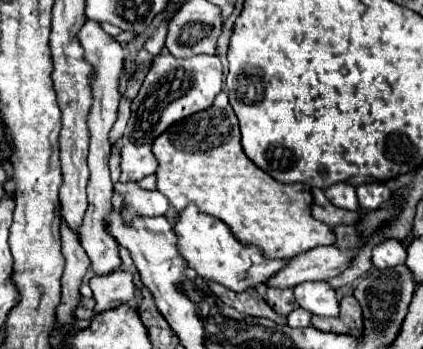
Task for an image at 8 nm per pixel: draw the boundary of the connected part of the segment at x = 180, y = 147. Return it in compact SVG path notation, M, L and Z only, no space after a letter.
M209 107L173 123L153 141L151 151L159 161L155 173L157 191L161 191L169 199L175 213L181 213L189 203L195 203L201 213L213 215L221 219L225 225L229 225L229 231L237 241L241 241L243 245L261 247L265 251L265 257L269 259L291 259L313 247L333 245L331 227L313 219L313 215L309 213L311 191L301 183L285 185L275 181L243 153L239 143L239 123L231 107L229 109Z

